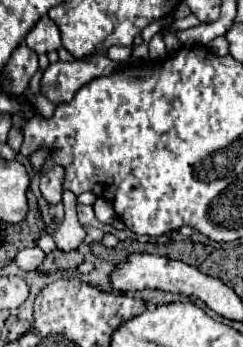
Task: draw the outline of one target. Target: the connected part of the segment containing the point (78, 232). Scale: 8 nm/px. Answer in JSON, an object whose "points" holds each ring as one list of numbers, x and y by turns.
{"points":[[64,190,62,202,64,202,64,208,66,208,66,216,64,216,62,226,54,232,54,242,56,242,58,250,70,252,70,250,76,250,82,244,86,232,76,218,76,194]]}

